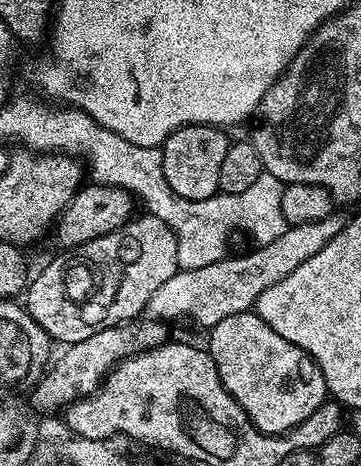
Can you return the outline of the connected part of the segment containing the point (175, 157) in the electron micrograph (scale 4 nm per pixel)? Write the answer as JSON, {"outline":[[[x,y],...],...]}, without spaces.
{"outline":[[[184,125],[160,146],[163,175],[175,195],[188,201],[202,201],[219,192],[219,170],[231,144],[231,137],[225,133],[228,132],[216,125]]]}

